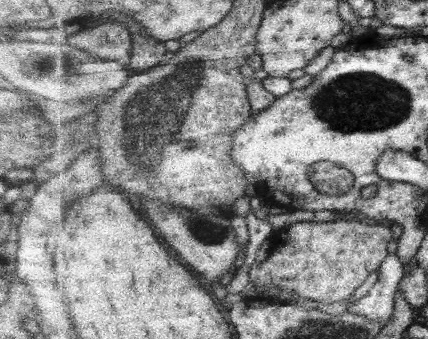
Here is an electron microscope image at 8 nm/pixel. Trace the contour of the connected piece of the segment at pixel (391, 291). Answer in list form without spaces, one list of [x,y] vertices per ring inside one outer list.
[[[393,253],[384,259],[378,270],[378,280],[365,297],[358,299],[347,308],[352,313],[360,313],[370,319],[386,323],[394,315],[396,294],[405,278],[402,259]]]

